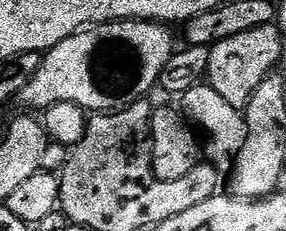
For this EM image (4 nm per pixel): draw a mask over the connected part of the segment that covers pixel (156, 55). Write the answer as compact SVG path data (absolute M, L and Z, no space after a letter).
M113 20L74 33L43 56L40 71L20 94L23 110L45 111L56 103L76 103L94 115L127 109L161 82L164 67L176 52L170 29L169 24L157 21Z

